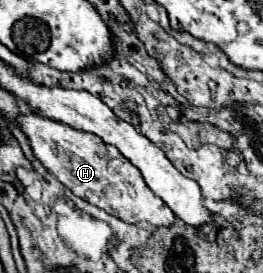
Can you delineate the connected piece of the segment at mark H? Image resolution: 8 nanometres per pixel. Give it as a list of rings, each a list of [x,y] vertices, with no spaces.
[[[36,113],[18,115],[16,121],[22,133],[28,137],[36,159],[40,159],[40,163],[52,171],[58,181],[66,185],[74,195],[126,223],[148,223],[152,227],[174,223],[174,213],[150,191],[138,167],[134,167],[116,147],[102,143],[98,135],[78,131],[66,123],[40,117]]]

